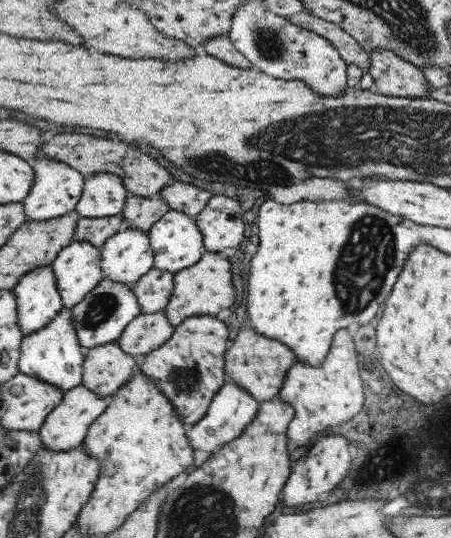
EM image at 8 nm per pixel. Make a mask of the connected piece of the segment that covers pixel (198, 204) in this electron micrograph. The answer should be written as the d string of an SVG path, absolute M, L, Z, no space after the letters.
M181 181L168 185L158 196L164 199L172 210L185 212L191 217L202 213L213 197L212 192Z

